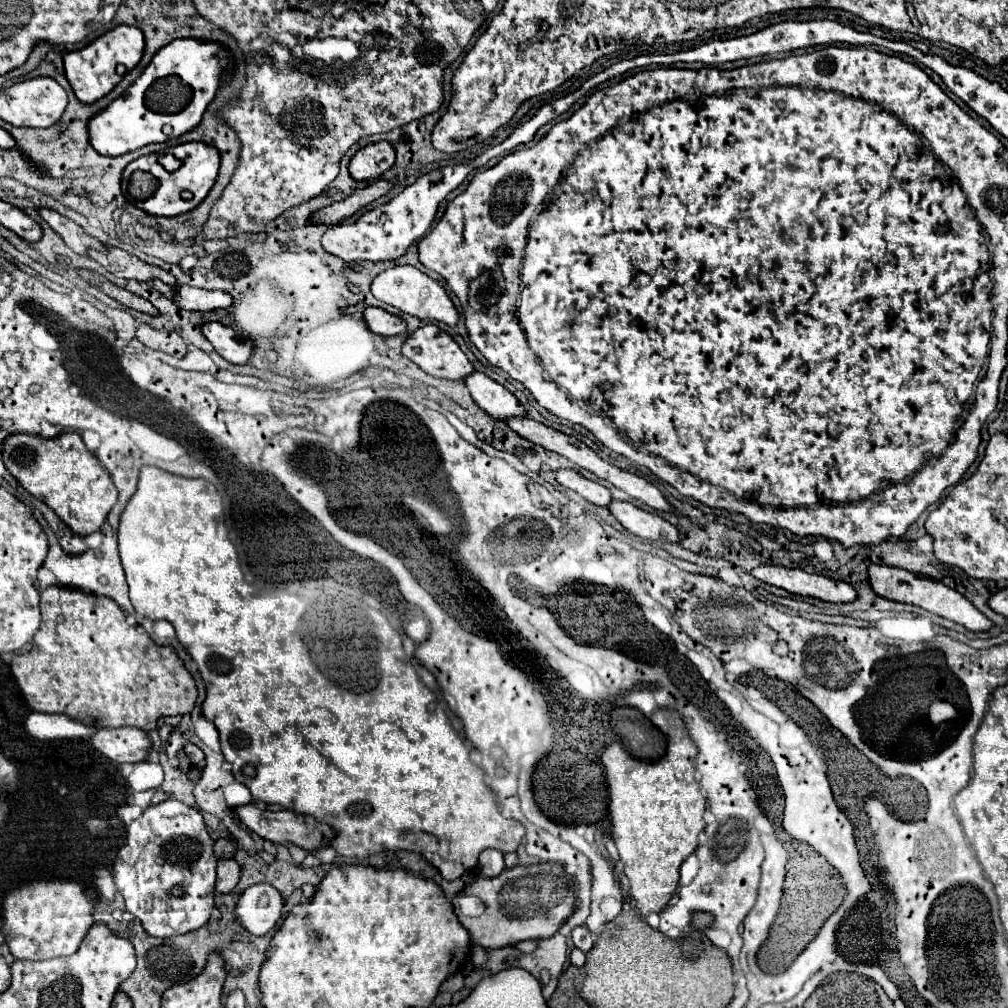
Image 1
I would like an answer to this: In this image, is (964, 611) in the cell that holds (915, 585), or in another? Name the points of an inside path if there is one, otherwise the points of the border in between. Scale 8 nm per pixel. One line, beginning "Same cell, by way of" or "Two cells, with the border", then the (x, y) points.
Same cell, by way of (938, 607)

